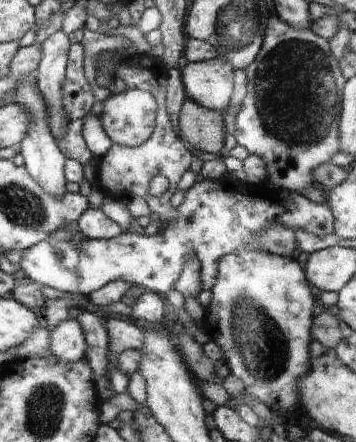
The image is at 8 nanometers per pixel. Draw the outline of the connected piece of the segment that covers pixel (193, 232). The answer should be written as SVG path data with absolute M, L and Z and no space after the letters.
M227 173L220 179L198 178L187 189L185 200L177 207L179 220L154 235L124 232L109 240L89 239L81 235L69 241L47 238L23 251L18 266L20 274L42 286L84 296L95 293L103 285L115 280L126 280L166 295L175 287L177 278L183 272L185 257L193 250L203 267L200 272L201 286L211 290L216 285L222 258L229 253L250 250L248 245L251 234L271 222L279 222L293 231L305 230L315 236L335 232L335 220L326 203L315 203L303 195L284 189L278 189L281 193L279 198L261 198L247 192L246 184Z

